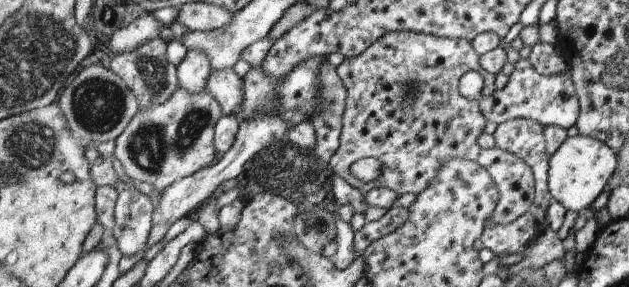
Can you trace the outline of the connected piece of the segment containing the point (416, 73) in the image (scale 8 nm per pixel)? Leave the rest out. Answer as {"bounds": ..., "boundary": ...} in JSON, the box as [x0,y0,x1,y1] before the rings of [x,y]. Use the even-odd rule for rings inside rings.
{"bounds":[328,30,535,226],"boundary":[[[398,30],[384,34],[360,57],[345,58],[336,70],[348,96],[339,148],[328,160],[334,175],[362,193],[387,188],[400,195],[417,195],[438,178],[438,170],[446,162],[461,158],[484,167],[498,190],[491,226],[510,224],[532,206],[535,197],[532,168],[516,154],[496,147],[484,149],[476,142],[487,118],[480,114],[478,100],[460,94],[460,78],[468,70],[478,71],[484,77],[482,96],[490,96],[495,90],[494,76],[482,68],[481,56],[471,41]],[[366,157],[382,162],[382,174],[367,183],[350,172],[353,162]]]}

